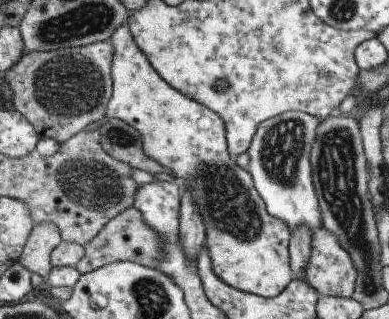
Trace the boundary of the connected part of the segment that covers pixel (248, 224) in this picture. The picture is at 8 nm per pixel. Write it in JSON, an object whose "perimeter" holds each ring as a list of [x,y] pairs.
{"perimeter":[[[126,23],[119,25],[109,35],[113,47],[111,53],[110,77],[112,93],[104,117],[84,127],[84,131],[98,129],[105,119],[119,119],[139,133],[143,153],[163,169],[167,169],[179,187],[189,185],[193,189],[193,201],[205,223],[205,247],[211,259],[211,270],[225,285],[238,291],[272,298],[281,293],[293,279],[289,269],[290,231],[275,217],[267,214],[265,204],[253,188],[251,177],[246,170],[240,169],[235,160],[227,155],[225,125],[211,109],[199,105],[189,97],[183,96],[159,77],[149,65],[145,53],[139,51]]]}

